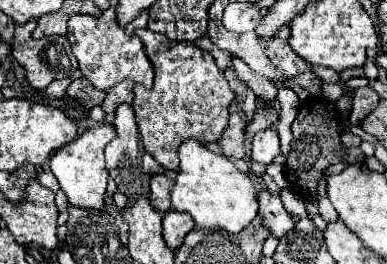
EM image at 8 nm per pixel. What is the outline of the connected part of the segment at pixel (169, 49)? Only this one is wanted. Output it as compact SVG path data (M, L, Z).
M148 28L136 30L144 50L154 66L154 88L148 92L144 86L134 86L134 114L142 146L166 170L178 170L178 146L194 138L202 144L216 142L228 126L228 108L236 94L230 90L224 72L216 66L208 50L200 50L190 42L170 42L166 36Z

